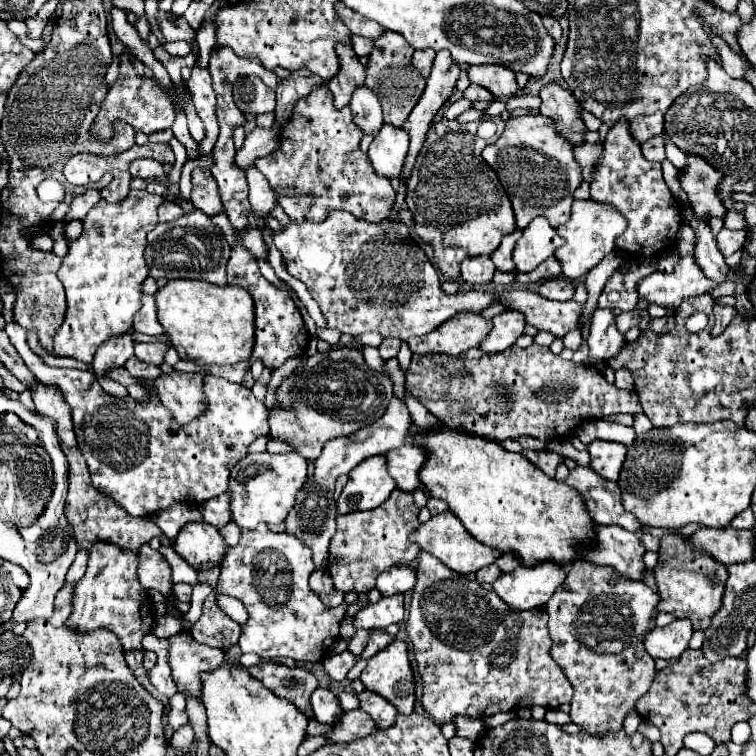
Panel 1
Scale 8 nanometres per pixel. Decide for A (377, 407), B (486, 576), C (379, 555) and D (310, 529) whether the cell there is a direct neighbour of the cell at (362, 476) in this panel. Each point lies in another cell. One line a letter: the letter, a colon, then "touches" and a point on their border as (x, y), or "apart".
A: apart
B: apart
C: touches (372, 508)
D: touches (363, 460)

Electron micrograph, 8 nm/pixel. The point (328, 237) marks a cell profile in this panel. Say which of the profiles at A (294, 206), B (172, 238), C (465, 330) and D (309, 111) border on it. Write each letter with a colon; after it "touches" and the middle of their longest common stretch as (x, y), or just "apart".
A: touches (297, 222)
B: apart
C: touches (443, 322)
D: touches (351, 214)

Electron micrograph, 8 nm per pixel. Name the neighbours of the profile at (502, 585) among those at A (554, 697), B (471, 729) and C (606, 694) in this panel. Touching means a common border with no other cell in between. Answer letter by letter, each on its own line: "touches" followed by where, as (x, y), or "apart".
A: touches (514, 606)
B: apart
C: touches (555, 590)

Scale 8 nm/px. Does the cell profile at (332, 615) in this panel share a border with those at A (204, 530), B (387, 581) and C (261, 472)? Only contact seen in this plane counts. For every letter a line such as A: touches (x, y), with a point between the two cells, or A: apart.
A: touches (223, 557)
B: apart
C: touches (255, 527)

